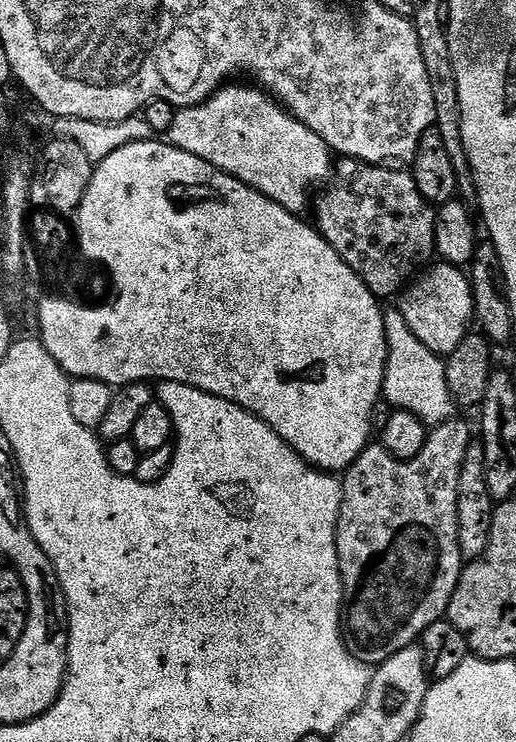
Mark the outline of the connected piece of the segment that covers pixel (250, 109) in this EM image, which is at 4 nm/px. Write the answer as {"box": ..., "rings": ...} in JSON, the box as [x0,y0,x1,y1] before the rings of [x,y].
{"box":[167,83,333,213],"rings":[[[236,83],[225,84],[201,104],[179,109],[167,139],[186,154],[194,154],[194,158],[202,158],[202,162],[210,162],[210,166],[246,182],[278,206],[303,213],[308,191],[319,189],[333,175],[332,149],[267,92]]]}

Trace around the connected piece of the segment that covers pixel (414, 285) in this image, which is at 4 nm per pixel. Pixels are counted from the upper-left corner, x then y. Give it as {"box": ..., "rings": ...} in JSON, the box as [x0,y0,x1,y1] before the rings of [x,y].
{"box":[398,263,476,358],"rings":[[[429,263],[423,271],[413,276],[404,285],[398,296],[398,301],[400,300],[398,310],[402,314],[406,326],[414,334],[414,338],[418,338],[418,342],[422,342],[422,346],[426,346],[426,350],[434,350],[441,358],[447,358],[454,350],[458,350],[458,342],[462,342],[462,338],[469,335],[471,328],[468,327],[473,327],[476,307],[472,297],[472,282],[466,275],[465,269],[454,264],[435,263]]]}

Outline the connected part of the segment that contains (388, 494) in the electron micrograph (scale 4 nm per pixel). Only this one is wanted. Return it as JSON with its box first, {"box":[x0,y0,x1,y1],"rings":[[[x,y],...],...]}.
{"box":[336,418,474,666],"rings":[[[459,418],[447,420],[444,424],[435,425],[428,433],[428,440],[418,450],[418,454],[409,460],[396,460],[379,442],[369,443],[364,453],[342,476],[340,486],[340,513],[336,523],[336,553],[340,563],[340,581],[344,587],[344,603],[342,605],[342,635],[348,653],[358,658],[363,664],[375,666],[386,658],[398,654],[398,650],[413,647],[419,641],[420,635],[434,622],[445,619],[448,615],[450,598],[460,581],[460,573],[466,567],[464,555],[460,552],[458,542],[458,482],[462,474],[462,462],[466,458],[469,446],[474,442],[474,432],[468,429],[468,424]]]}

